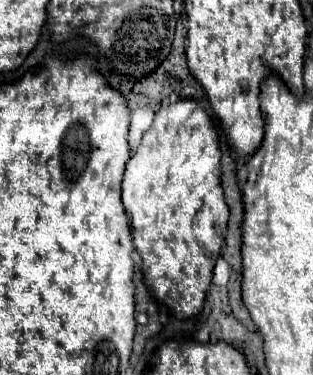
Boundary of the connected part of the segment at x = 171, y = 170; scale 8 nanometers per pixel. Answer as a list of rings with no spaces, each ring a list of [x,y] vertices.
[[[180,98],[176,104],[164,104],[156,110],[154,114],[154,122],[152,126],[144,132],[140,146],[134,150],[132,158],[126,164],[126,174],[124,174],[124,182],[122,182],[122,204],[124,210],[128,214],[130,226],[132,226],[132,238],[134,238],[134,246],[142,256],[142,274],[144,274],[144,282],[148,284],[150,292],[162,302],[166,304],[178,318],[190,318],[194,314],[198,314],[202,310],[204,304],[204,296],[210,288],[212,282],[212,270],[216,264],[216,256],[220,254],[220,246],[222,240],[226,238],[226,224],[228,224],[228,206],[224,202],[224,190],[222,190],[222,180],[220,180],[220,142],[218,142],[218,132],[214,128],[212,118],[208,116],[208,112],[204,110],[204,106],[200,102],[196,102],[194,98]]]

